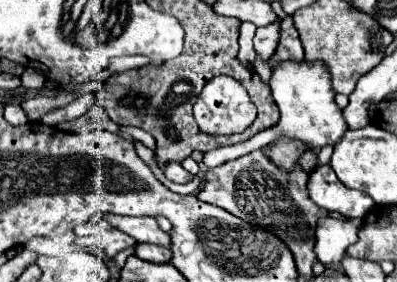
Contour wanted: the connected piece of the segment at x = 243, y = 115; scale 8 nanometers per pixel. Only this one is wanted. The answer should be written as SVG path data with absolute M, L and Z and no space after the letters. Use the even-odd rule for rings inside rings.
M216 76L204 86L202 94L198 96L194 104L194 118L200 130L208 134L236 134L236 132L244 132L254 122L256 106L252 104L248 92L238 80L230 76Z

